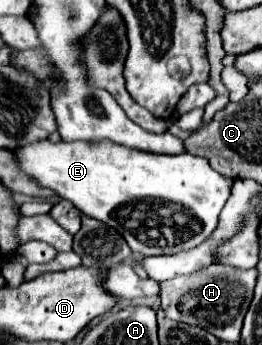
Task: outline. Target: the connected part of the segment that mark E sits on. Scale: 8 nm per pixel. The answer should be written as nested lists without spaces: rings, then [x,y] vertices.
[[[50,140],[40,144],[28,144],[18,152],[20,168],[38,180],[40,186],[52,188],[58,196],[72,200],[86,216],[96,218],[104,224],[110,224],[118,230],[132,252],[140,252],[146,256],[152,254],[176,254],[182,250],[196,248],[202,244],[216,228],[218,216],[230,198],[230,190],[234,180],[218,174],[210,168],[208,158],[192,156],[192,154],[148,154],[132,148],[122,148],[118,144],[102,142],[102,144],[86,144],[86,142],[60,142],[52,144]]]

